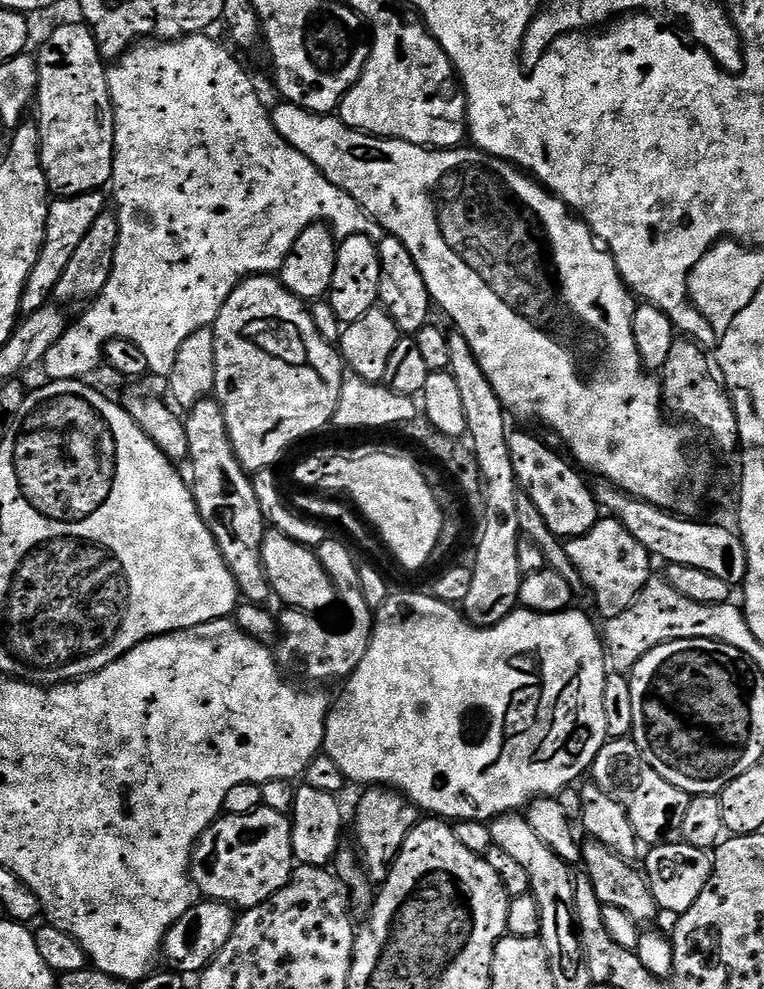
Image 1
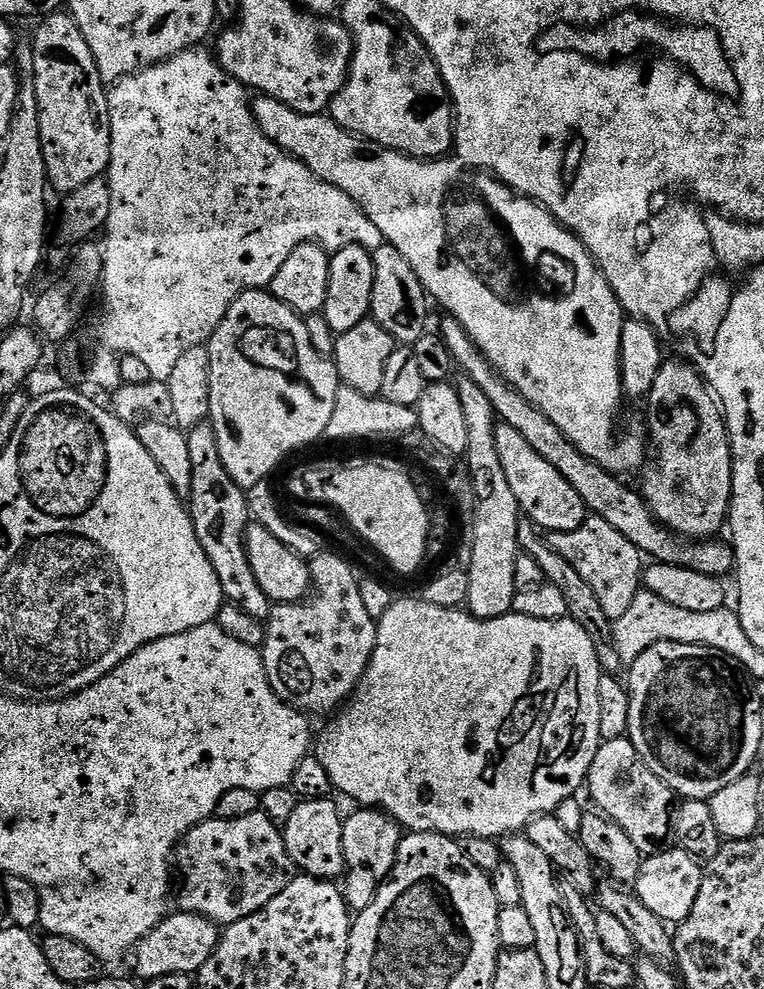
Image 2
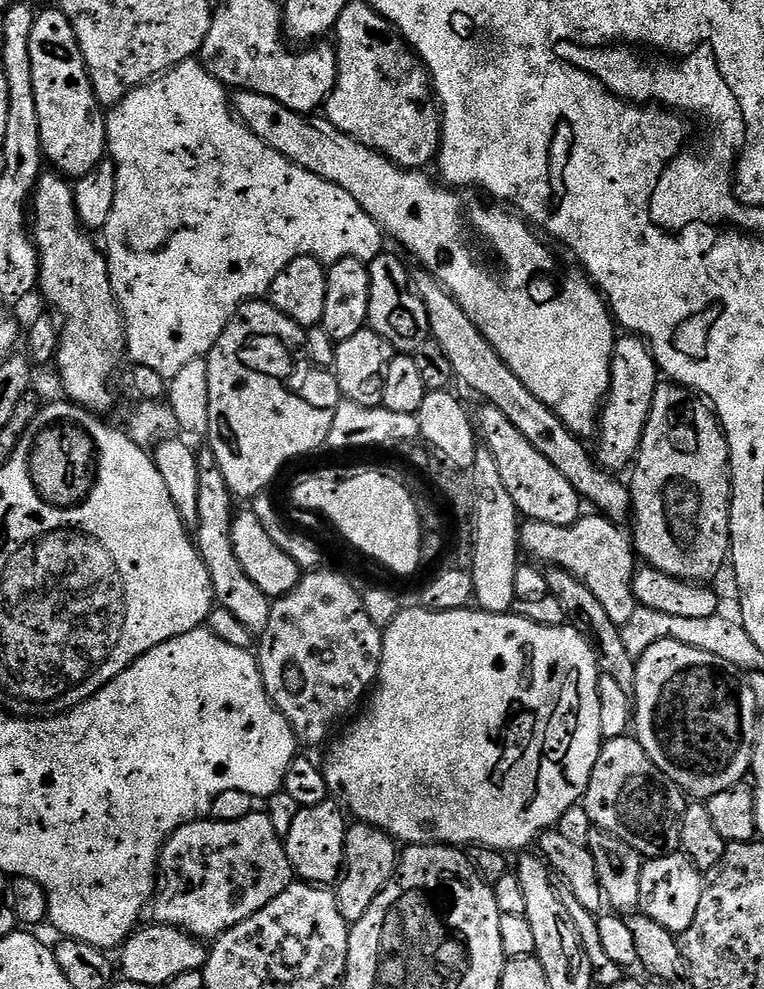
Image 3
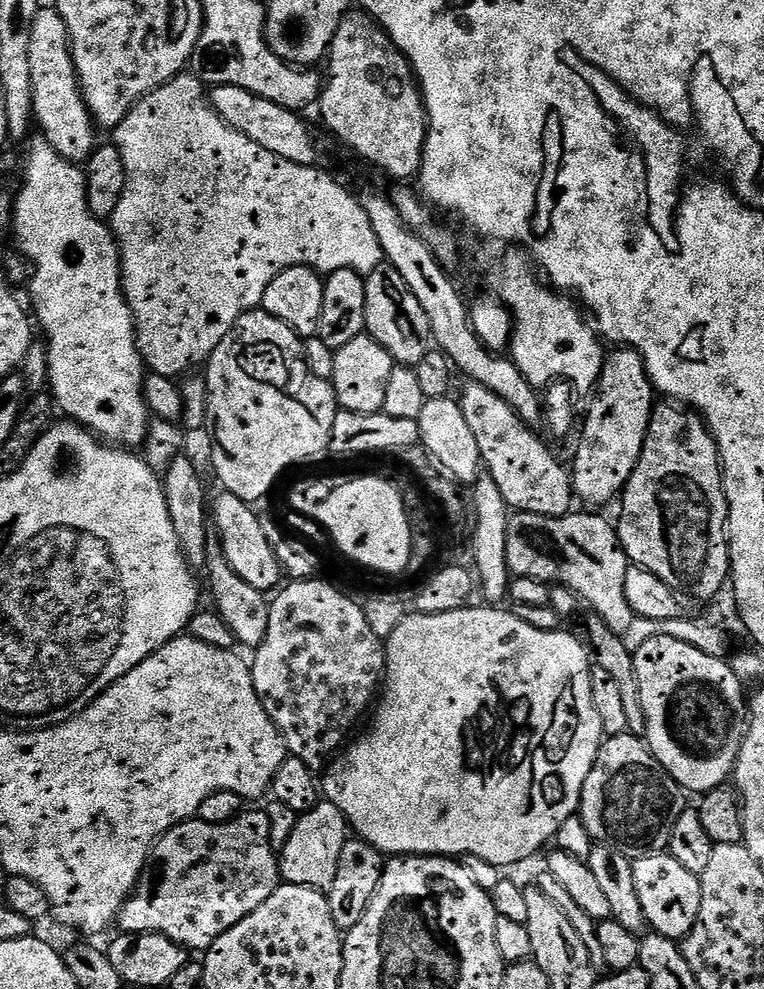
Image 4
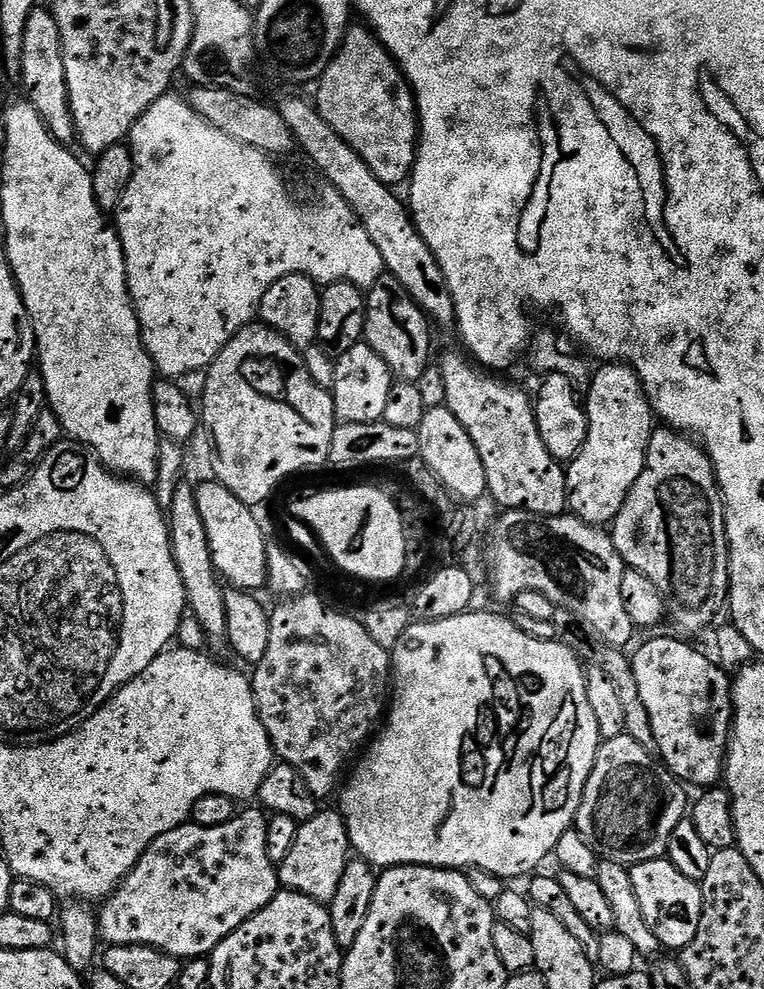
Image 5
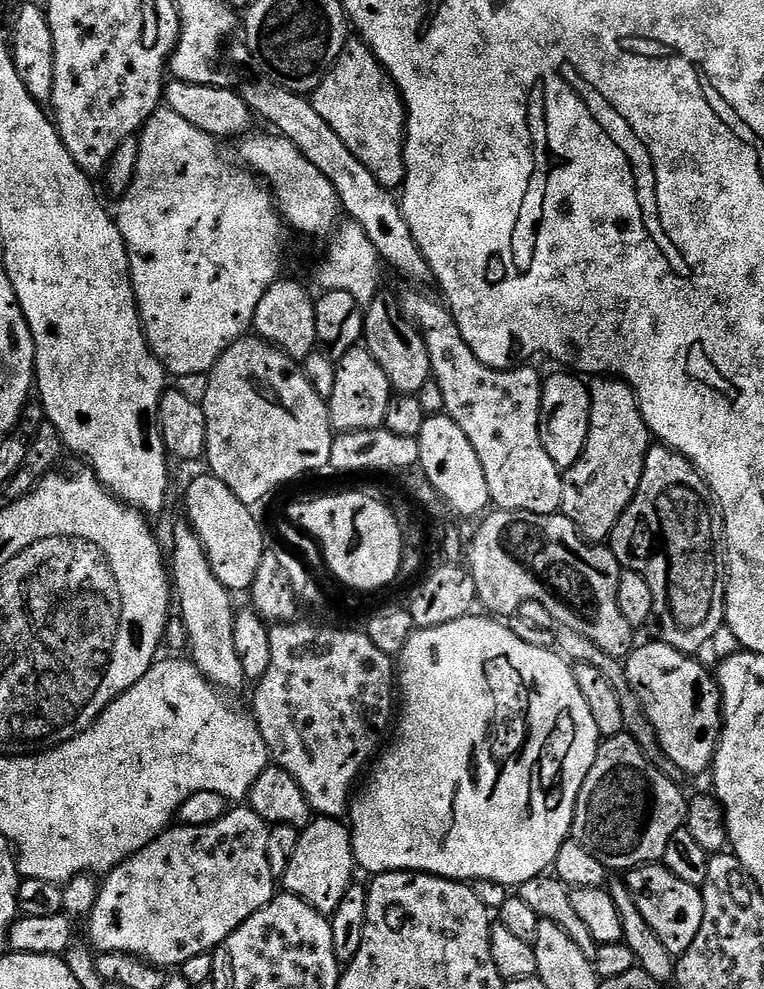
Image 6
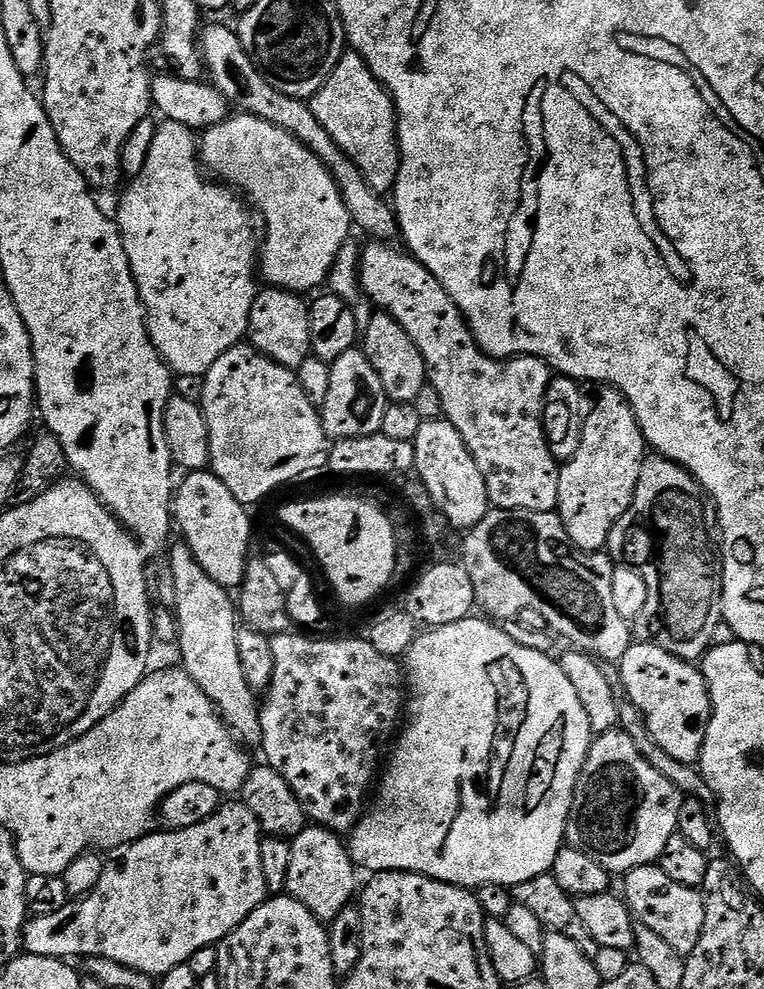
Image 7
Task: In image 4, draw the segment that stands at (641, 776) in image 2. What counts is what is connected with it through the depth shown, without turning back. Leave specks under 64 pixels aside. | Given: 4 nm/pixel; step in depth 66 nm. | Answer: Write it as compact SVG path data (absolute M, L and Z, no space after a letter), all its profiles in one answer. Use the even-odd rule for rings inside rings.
M631 734L610 736L601 743L598 758L586 777L586 786L582 786L578 815L596 844L610 844L632 854L654 856L668 852L674 822L678 822L678 814L682 814L686 807L684 799L684 789L674 782L674 778L670 778L641 737Z

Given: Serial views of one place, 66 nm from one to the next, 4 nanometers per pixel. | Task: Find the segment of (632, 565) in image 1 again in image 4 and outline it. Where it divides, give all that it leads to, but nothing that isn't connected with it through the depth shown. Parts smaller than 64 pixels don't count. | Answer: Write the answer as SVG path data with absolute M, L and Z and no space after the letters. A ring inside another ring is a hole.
M579 510L566 516L516 512L508 518L506 562L513 577L568 588L578 594L616 636L623 637L626 630L630 630L630 622L634 619L630 602L626 602L626 570L630 561L616 535L613 521Z

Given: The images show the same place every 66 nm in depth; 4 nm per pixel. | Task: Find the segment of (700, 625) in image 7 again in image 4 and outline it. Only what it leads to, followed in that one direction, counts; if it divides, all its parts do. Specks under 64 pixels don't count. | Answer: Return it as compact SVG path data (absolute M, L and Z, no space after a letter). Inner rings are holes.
M676 402L660 403L653 407L642 458L638 458L638 466L634 466L634 474L630 474L619 501L620 524L618 520L616 535L635 567L650 570L681 597L712 600L730 580L728 503L720 451L699 412Z

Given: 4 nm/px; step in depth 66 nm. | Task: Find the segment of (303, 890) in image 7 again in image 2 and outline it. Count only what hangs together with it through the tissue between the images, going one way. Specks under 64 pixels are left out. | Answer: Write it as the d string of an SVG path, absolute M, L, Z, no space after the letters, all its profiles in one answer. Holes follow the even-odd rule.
M335 799L300 800L290 822L282 826L286 854L303 875L316 876L319 880L335 881L345 875L342 850L342 812L336 809Z

